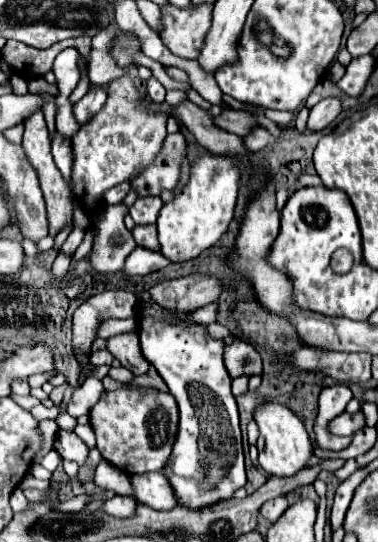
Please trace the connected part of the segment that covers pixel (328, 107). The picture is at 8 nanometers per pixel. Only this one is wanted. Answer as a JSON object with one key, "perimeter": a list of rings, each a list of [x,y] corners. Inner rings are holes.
{"perimeter":[[[326,98],[326,100],[322,100],[318,106],[310,108],[308,130],[312,130],[312,132],[324,130],[340,114],[340,110],[342,110],[342,106],[340,106],[338,98]]]}

